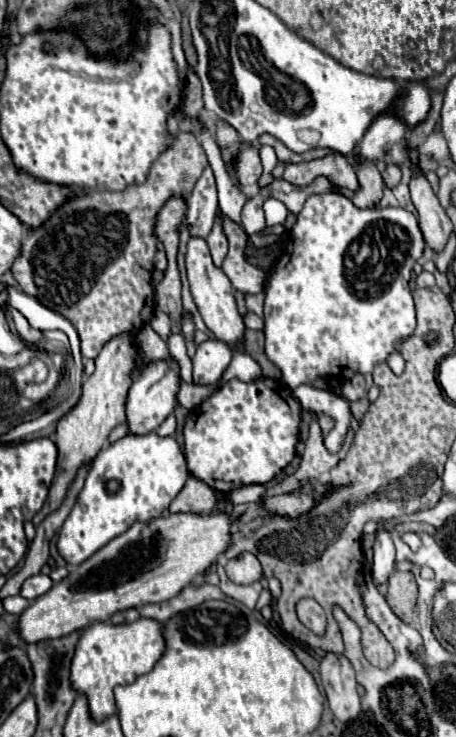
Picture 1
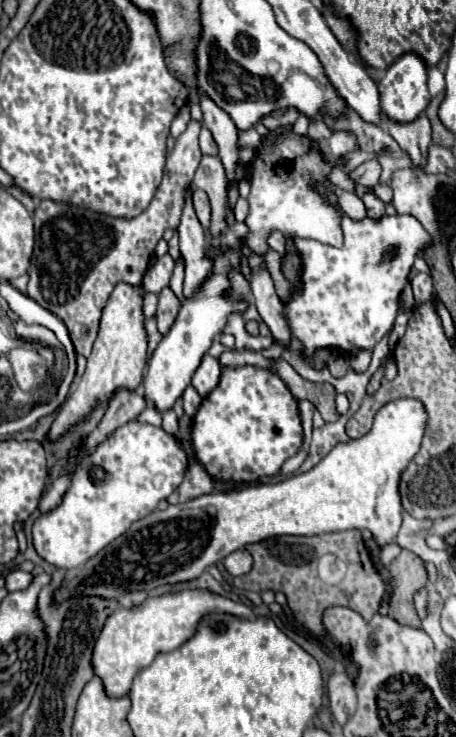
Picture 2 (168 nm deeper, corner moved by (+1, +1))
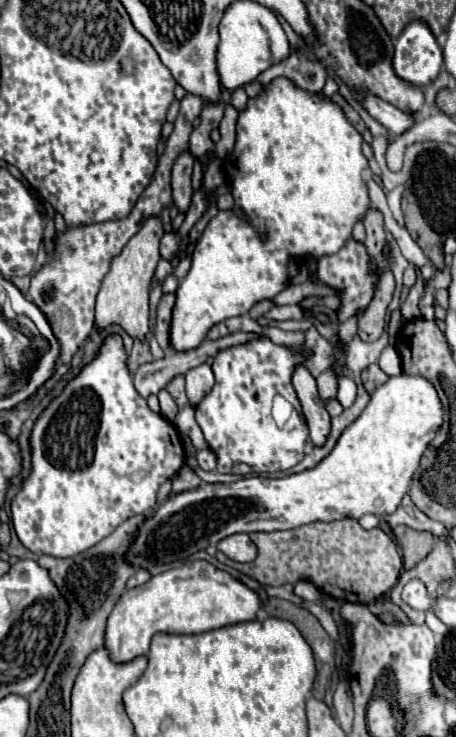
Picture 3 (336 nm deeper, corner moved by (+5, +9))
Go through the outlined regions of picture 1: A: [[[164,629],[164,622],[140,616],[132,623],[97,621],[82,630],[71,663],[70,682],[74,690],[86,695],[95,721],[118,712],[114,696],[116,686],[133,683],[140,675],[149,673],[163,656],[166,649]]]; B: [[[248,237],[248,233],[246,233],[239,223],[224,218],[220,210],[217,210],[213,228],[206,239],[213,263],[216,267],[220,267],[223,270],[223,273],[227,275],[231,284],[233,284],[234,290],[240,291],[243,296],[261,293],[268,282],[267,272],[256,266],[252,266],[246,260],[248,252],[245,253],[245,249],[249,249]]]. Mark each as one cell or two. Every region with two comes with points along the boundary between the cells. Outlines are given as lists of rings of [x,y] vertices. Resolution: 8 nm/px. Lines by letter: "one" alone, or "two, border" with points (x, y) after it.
A: one
B: two, border (223, 217), (221, 219), (221, 229), (227, 240), (227, 252), (222, 259), (220, 268)

